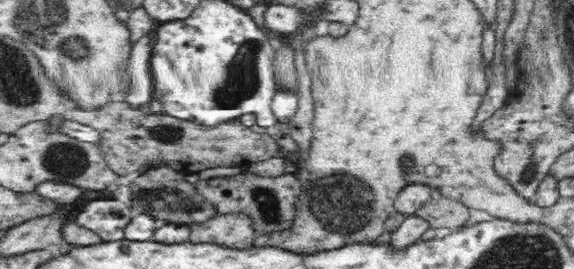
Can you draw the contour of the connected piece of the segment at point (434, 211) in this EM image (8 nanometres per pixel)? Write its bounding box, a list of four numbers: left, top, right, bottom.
[421,197,469,231]

